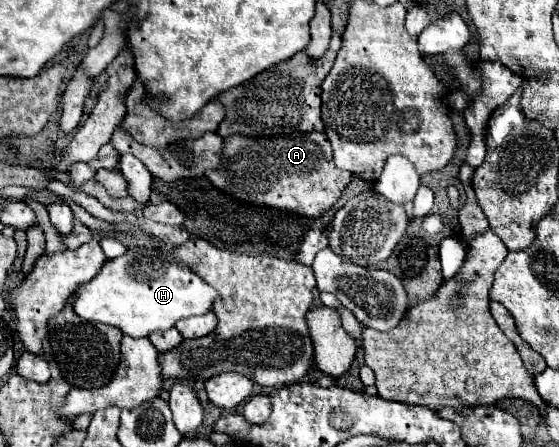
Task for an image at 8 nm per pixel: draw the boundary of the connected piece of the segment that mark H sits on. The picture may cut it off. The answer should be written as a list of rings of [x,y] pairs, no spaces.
[[[129,247],[121,257],[107,259],[103,263],[103,269],[91,281],[87,281],[75,289],[73,311],[85,321],[99,321],[99,323],[117,327],[125,335],[131,335],[131,337],[147,337],[149,333],[171,329],[183,317],[203,315],[203,313],[211,311],[215,297],[219,297],[215,293],[215,289],[211,285],[207,285],[187,265],[177,263],[173,255],[159,253],[159,251],[145,253],[145,249],[141,249],[141,247]]]

